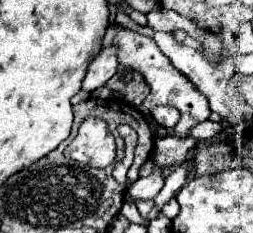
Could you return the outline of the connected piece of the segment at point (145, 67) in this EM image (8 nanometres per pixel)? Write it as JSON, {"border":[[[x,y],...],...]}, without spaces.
{"border":[[[119,30],[113,40],[113,46],[117,48],[117,60],[123,66],[133,66],[135,70],[139,70],[143,74],[143,78],[147,80],[147,84],[151,86],[151,94],[139,107],[141,113],[147,114],[153,107],[161,104],[175,106],[181,112],[181,120],[173,128],[173,136],[177,136],[177,138],[187,138],[189,130],[195,124],[209,118],[211,110],[207,106],[207,98],[203,98],[203,94],[191,90],[191,86],[187,86],[187,78],[183,78],[183,74],[179,74],[179,70],[175,70],[175,66],[171,66],[169,58],[159,50],[159,46],[155,44],[155,40],[151,36],[131,32],[131,30]]]}

